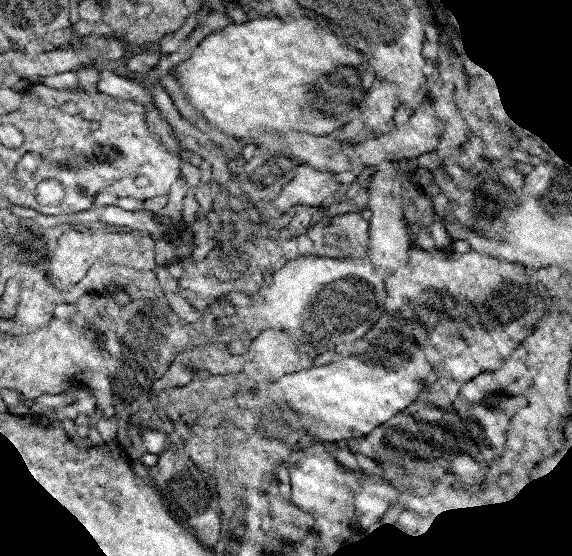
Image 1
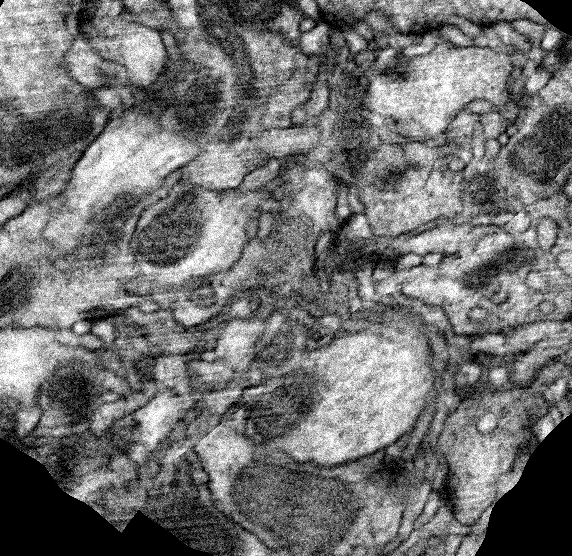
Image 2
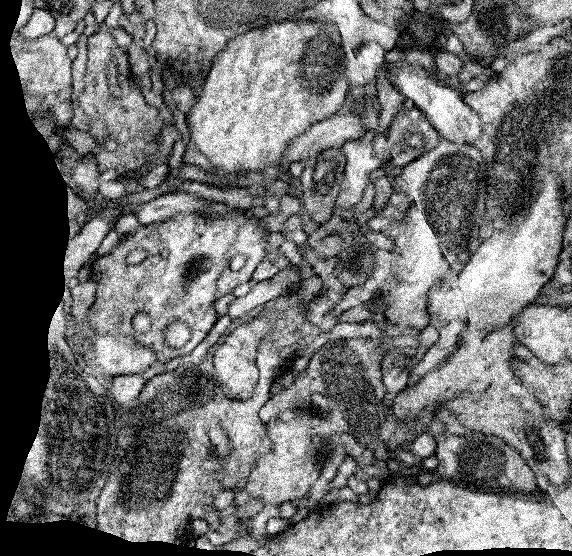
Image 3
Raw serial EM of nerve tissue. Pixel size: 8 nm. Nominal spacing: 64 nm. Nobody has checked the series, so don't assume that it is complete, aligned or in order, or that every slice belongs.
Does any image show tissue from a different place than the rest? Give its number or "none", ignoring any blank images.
none

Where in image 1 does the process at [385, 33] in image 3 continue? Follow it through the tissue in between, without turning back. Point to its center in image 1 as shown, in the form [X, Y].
[377, 117]

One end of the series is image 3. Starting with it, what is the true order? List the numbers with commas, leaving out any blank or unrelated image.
3, 1, 2

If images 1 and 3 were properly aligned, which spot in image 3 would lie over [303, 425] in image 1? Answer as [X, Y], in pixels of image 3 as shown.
[504, 302]

